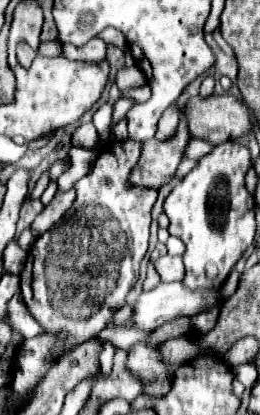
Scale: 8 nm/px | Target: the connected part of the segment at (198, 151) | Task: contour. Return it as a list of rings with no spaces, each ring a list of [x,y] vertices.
[[[194,138],[194,140],[190,140],[190,146],[186,148],[186,158],[194,158],[194,160],[198,160],[198,158],[210,154],[212,148],[214,148],[214,144],[204,142],[204,140],[196,140],[196,138]]]

